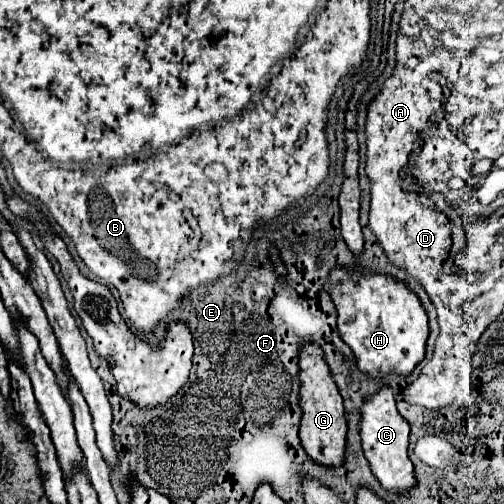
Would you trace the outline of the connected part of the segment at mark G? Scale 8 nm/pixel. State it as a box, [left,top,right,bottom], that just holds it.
[298,344,346,468]

